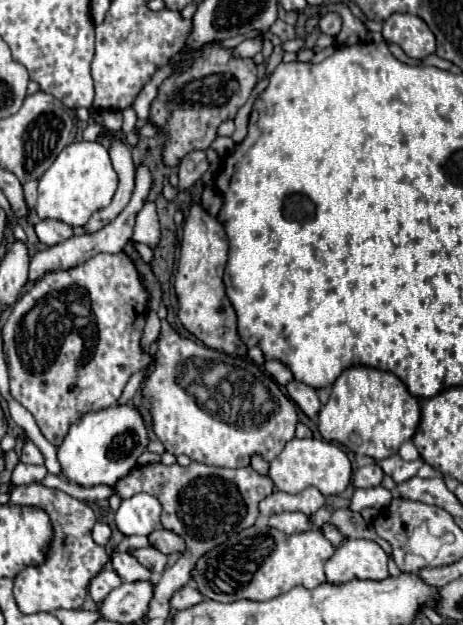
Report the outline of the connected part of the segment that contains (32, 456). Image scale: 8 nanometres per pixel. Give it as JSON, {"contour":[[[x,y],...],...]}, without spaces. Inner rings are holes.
{"contour":[[[25,438],[25,442],[23,442],[23,450],[21,450],[19,460],[25,462],[25,464],[45,464],[41,450],[29,438]]]}

